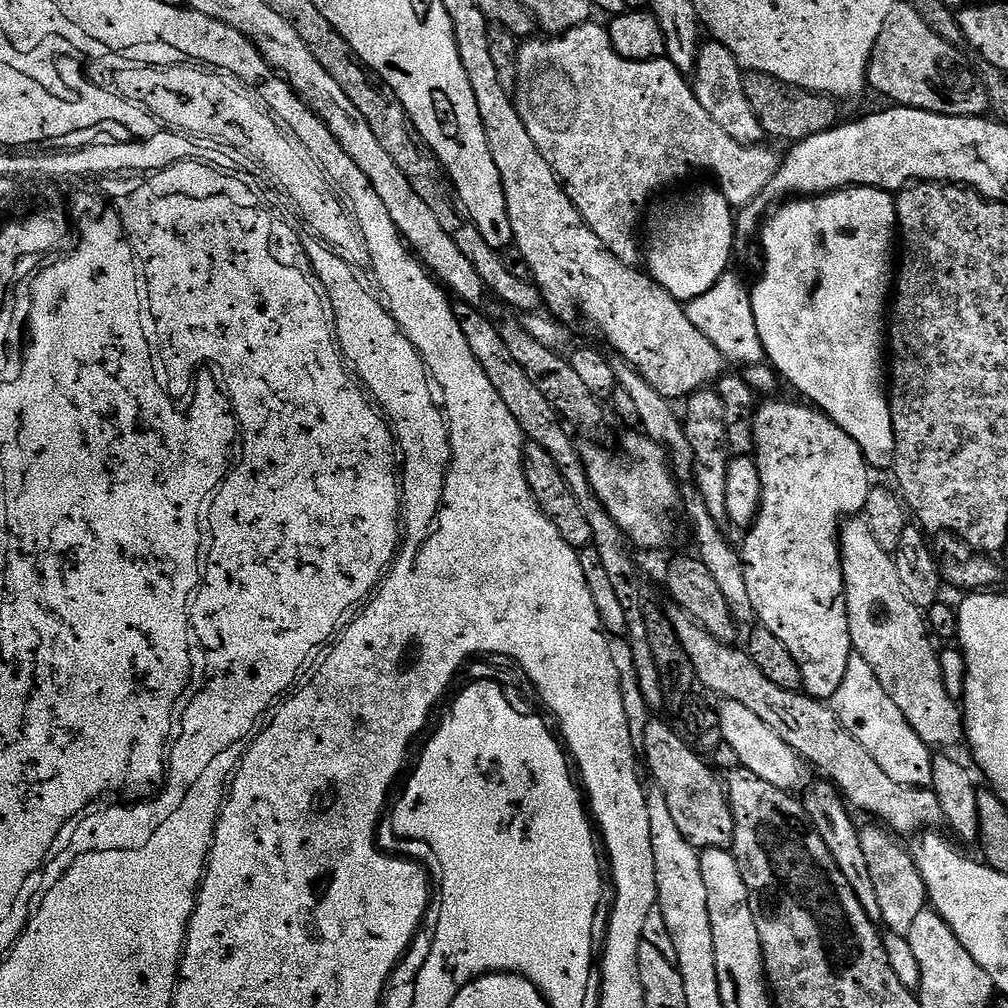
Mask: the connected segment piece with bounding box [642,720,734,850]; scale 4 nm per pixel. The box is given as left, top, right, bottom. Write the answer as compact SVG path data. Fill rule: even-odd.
M652 720L645 726L642 760L643 763L644 760L648 763L647 775L658 782L658 786L662 786L662 794L666 794L666 806L670 806L670 814L686 842L690 842L698 850L731 849L734 818L732 807L728 805L725 785L710 767L709 761L704 761L692 749L695 747L677 729L676 732L664 720Z

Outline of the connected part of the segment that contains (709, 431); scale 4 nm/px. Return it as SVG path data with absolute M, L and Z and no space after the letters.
M701 390L687 397L684 406L684 412L682 408L684 433L686 439L690 441L690 451L694 453L692 467L694 483L706 502L706 510L710 510L710 518L718 522L727 521L726 486L730 449L727 427L724 425L723 402L716 390Z

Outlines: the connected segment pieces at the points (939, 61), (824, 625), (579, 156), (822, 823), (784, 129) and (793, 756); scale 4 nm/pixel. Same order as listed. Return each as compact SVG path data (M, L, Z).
M897 2L882 22L882 34L878 34L878 42L872 51L872 57L868 63L866 84L880 96L889 96L893 105L901 108L917 108L943 116L984 116L989 111L988 95L982 86L980 77L975 67L971 68L960 57L961 49L957 45L946 42L922 22L922 14L914 10L906 2Z
M772 398L764 402L761 408L759 405L755 409L752 418L753 442L755 444L754 459L758 470L761 472L761 502L760 511L756 516L756 520L752 523L752 527L747 529L745 536L748 537L744 540L744 548L742 547L742 559L746 572L746 590L750 590L750 602L754 602L756 620L763 628L770 630L770 634L774 634L774 638L778 638L778 642L782 642L782 646L786 646L786 650L790 650L794 662L798 662L804 679L803 691L816 700L828 702L831 701L834 694L838 694L838 686L842 686L842 678L846 678L846 666L854 655L854 649L850 638L848 611L846 610L846 598L844 597L840 549L836 546L832 546L832 548L808 548L808 532L835 533L843 521L859 517L864 506L864 500L870 495L874 487L873 473L869 469L864 457L864 451L858 446L858 442L854 442L854 438L850 438L850 434L846 434L846 430L842 430L833 420L829 420L825 412L804 402L791 404L788 400L776 399Z
M596 23L580 24L577 28L571 28L569 32L561 32L551 38L540 38L544 40L527 41L525 39L520 45L520 77L516 83L514 99L519 107L522 122L526 122L526 130L530 130L530 138L534 138L534 146L538 146L542 158L546 158L546 162L550 162L554 174L564 185L566 194L570 198L570 202L574 202L578 214L582 214L582 218L588 223L590 230L594 230L594 234L598 234L598 238L602 238L602 246L606 246L606 250L610 250L610 254L614 254L614 258L618 258L618 262L636 266L642 260L642 244L641 241L640 244L636 241L636 227L639 226L640 219L643 218L644 211L647 210L648 203L651 202L655 192L660 192L663 188L668 188L671 184L686 179L692 171L709 172L710 175L720 179L718 189L721 194L725 196L733 209L739 210L745 208L750 202L754 202L754 198L758 198L758 194L762 194L762 190L766 190L770 178L774 178L782 160L779 155L775 156L770 149L764 148L765 146L734 142L734 138L730 138L730 134L726 134L726 130L722 130L722 126L718 126L718 122L714 122L714 118L710 118L710 114L706 114L706 110L702 110L702 102L698 102L685 73L679 72L666 58L647 60L646 62L630 62L622 59L610 42L607 27L603 23Z
M827 782L819 783L814 785L805 796L802 796L808 823L816 829L822 842L826 842L830 854L838 862L838 870L842 870L842 878L846 878L846 882L850 882L850 890L858 894L858 902L862 902L862 910L866 910L871 920L880 922L882 921L882 909L879 908L878 898L874 895L874 882L870 879L870 870L866 870L866 858L862 855L862 842L858 827L856 828L855 822L848 817L849 809L840 793Z
M748 72L744 77L744 89L746 98L750 98L754 114L758 114L765 133L776 140L788 140L787 142L805 140L814 134L822 134L836 127L841 119L840 112L836 109L839 108L837 101L831 96L808 92L805 88L793 88L791 84L761 72Z
M724 700L721 703L720 716L718 712L718 732L719 739L730 744L731 749L738 754L741 765L749 768L762 782L770 782L770 786L778 786L785 790L796 790L800 784L800 779L804 776L805 761L801 760L800 755L794 751L758 714L753 714L751 710L746 710L742 702Z

